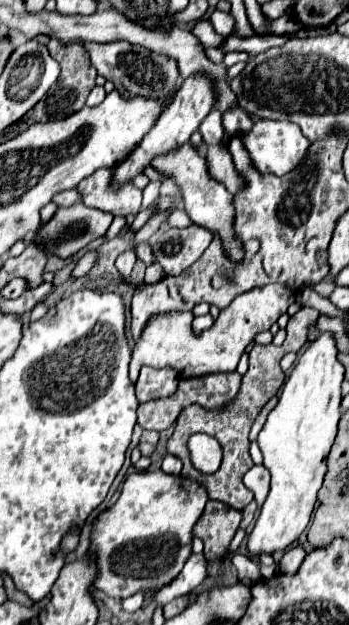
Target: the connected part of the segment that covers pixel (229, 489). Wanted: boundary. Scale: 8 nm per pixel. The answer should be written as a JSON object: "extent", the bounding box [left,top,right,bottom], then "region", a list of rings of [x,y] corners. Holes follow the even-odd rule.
{"extent":[167,307,319,511],"region":[[[303,307],[301,311],[297,311],[289,323],[287,323],[287,339],[281,347],[275,347],[273,343],[269,345],[253,345],[251,349],[251,357],[249,357],[249,371],[243,377],[243,385],[239,389],[239,393],[235,395],[233,401],[229,401],[225,407],[219,409],[203,409],[197,405],[191,405],[187,409],[181,411],[177,423],[175,423],[175,433],[167,443],[167,451],[175,457],[179,457],[183,461],[183,477],[193,477],[199,483],[203,483],[207,487],[207,493],[211,499],[221,501],[237,511],[243,511],[251,501],[253,501],[253,493],[243,485],[243,475],[253,467],[251,455],[249,455],[249,431],[251,425],[255,421],[255,417],[259,415],[259,411],[263,409],[263,405],[277,395],[277,391],[281,389],[281,385],[285,383],[285,373],[279,367],[279,361],[283,359],[285,353],[289,351],[299,351],[305,341],[307,341],[307,327],[319,317],[317,309],[311,307]],[[193,433],[207,433],[211,437],[215,437],[221,447],[223,447],[223,463],[217,469],[215,475],[201,475],[189,461],[189,449],[187,449],[187,441]]]}

